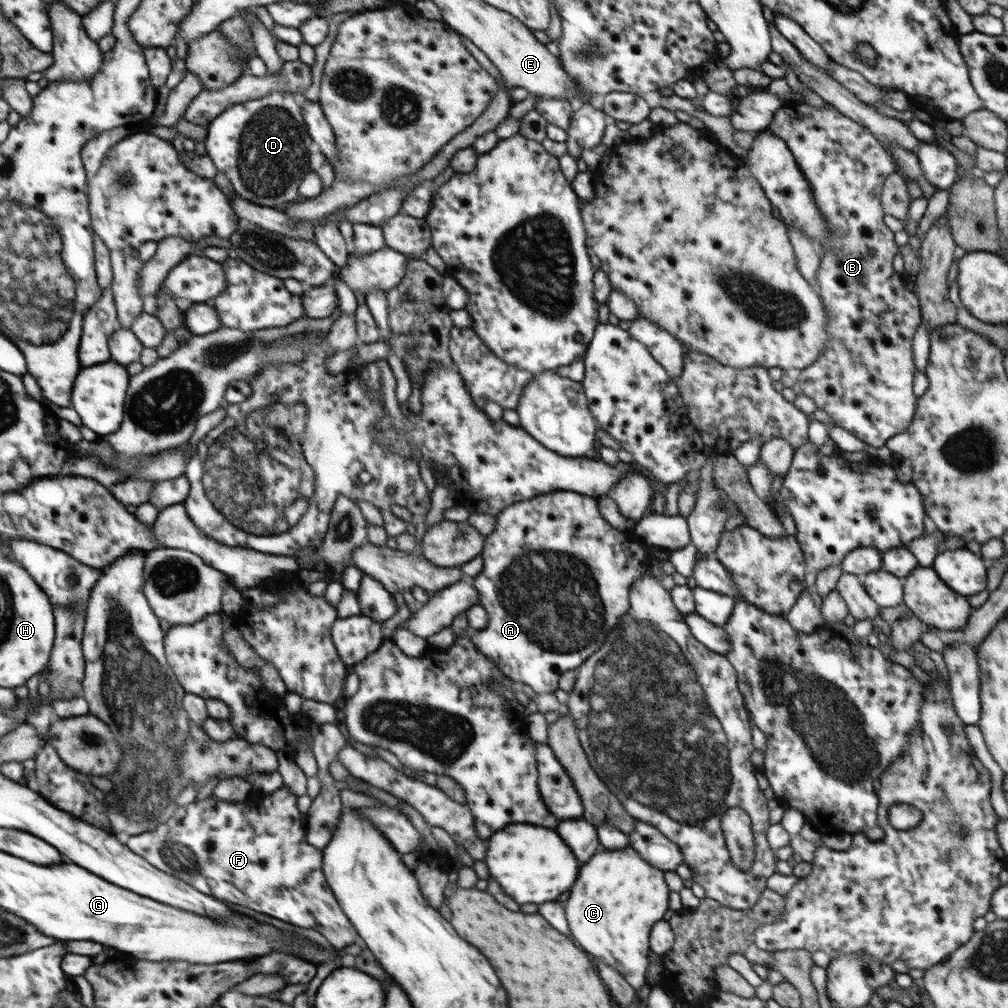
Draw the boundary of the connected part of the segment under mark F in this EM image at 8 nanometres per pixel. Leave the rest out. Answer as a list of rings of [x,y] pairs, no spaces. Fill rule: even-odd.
[[[280,787],[263,796],[259,804],[247,799],[230,803],[207,797],[182,806],[170,821],[160,827],[150,828],[138,836],[128,837],[124,843],[155,868],[191,884],[200,892],[208,892],[208,896],[246,906],[245,910],[250,908],[300,928],[312,928],[326,936],[336,948],[344,948],[348,944],[354,944],[360,936],[344,914],[325,879],[322,870],[323,852],[306,841],[306,815],[300,813],[297,808],[302,800],[286,787]]]

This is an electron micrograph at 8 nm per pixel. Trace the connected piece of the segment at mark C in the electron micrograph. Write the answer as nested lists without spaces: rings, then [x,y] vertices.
[[[626,847],[622,850],[606,850],[602,848],[598,854],[590,858],[580,868],[578,880],[570,890],[570,898],[566,902],[566,918],[574,940],[594,958],[604,964],[614,964],[612,968],[618,970],[635,991],[640,990],[646,981],[648,968],[648,951],[650,951],[650,934],[653,924],[662,920],[662,916],[669,909],[668,896],[671,892],[664,879],[665,872],[652,867],[644,860],[639,852]]]

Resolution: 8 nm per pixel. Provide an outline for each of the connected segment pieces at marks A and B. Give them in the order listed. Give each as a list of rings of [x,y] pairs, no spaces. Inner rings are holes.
[[[571,490],[521,500],[496,518],[495,529],[485,537],[480,554],[483,569],[470,578],[479,592],[480,607],[487,612],[488,624],[469,637],[506,677],[528,684],[537,694],[554,693],[559,689],[560,675],[582,666],[630,610],[630,587],[649,570],[650,545],[639,541],[633,533],[612,527],[598,511],[598,497]]]
[[[805,102],[792,103],[791,105],[780,107],[774,113],[773,117],[771,124],[767,127],[767,131],[784,140],[787,147],[792,151],[804,178],[810,183],[814,202],[829,228],[829,235],[825,240],[825,251],[823,255],[820,256],[821,261],[815,282],[823,307],[826,311],[826,318],[828,318],[828,340],[824,342],[824,350],[820,352],[818,360],[807,368],[804,368],[797,377],[797,381],[802,387],[803,394],[810,397],[816,403],[818,409],[824,410],[824,412],[830,414],[833,420],[832,427],[843,428],[852,435],[855,434],[856,438],[859,438],[862,442],[874,448],[884,447],[888,439],[897,434],[902,434],[908,428],[908,425],[912,422],[913,416],[915,415],[917,398],[913,392],[913,380],[918,370],[913,360],[912,343],[917,329],[922,322],[919,298],[913,291],[905,287],[903,275],[894,271],[892,261],[900,248],[894,241],[894,232],[886,227],[884,223],[885,212],[881,205],[881,194],[886,177],[890,176],[892,173],[898,172],[897,165],[889,154],[888,149],[886,149],[886,146],[870,131],[866,130],[864,126],[860,126],[858,122],[848,118],[845,114],[838,112],[838,110],[834,108],[834,105],[828,104],[827,102],[826,106],[822,107],[822,109],[817,109]]]

